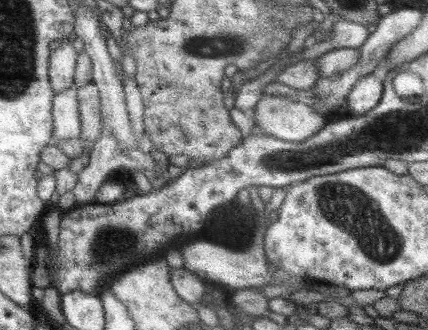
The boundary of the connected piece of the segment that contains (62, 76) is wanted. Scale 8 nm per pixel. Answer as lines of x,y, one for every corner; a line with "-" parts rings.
67,38
58,41
58,47
50,52
49,76
54,93
73,84
77,53

